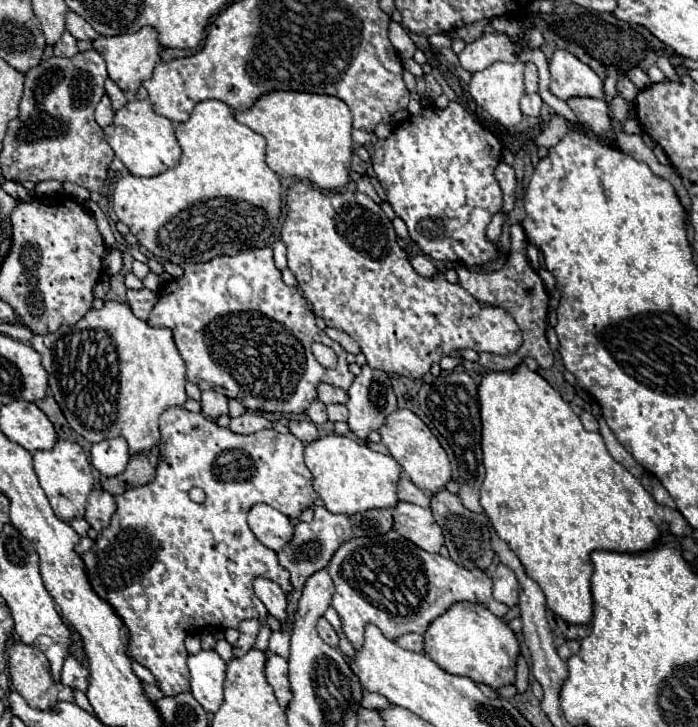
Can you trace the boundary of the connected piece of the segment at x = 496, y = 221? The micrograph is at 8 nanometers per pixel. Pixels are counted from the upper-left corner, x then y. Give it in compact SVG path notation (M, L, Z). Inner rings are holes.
M497 212L497 214L493 216L493 220L489 222L489 226L487 226L487 238L489 238L491 242L497 242L497 240L499 240L503 220L505 220L505 214L503 214L503 212Z

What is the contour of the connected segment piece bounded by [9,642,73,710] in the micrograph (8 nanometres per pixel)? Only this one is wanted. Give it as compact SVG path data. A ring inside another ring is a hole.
M15 642L9 648L9 676L15 690L31 708L49 710L59 700L73 700L73 690L51 680L45 654L29 644Z

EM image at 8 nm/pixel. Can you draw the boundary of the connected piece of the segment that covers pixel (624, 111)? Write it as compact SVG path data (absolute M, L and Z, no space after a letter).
M615 96L615 98L609 102L609 118L623 122L623 120L627 118L627 114L629 114L627 102L625 102L621 96Z

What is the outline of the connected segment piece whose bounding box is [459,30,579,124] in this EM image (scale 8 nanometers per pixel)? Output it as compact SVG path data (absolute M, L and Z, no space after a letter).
M521 30L521 34L519 34L517 40L511 40L505 32L491 32L491 34L485 32L481 38L477 38L475 42L471 42L471 44L465 46L465 50L459 54L459 60L461 60L461 66L463 66L465 70L469 70L469 72L483 70L483 68L491 66L491 64L497 62L497 60L503 60L503 62L529 60L529 62L533 62L533 64L539 68L539 96L543 98L543 102L545 102L549 108L553 108L559 116L563 116L567 122L579 124L579 118L571 112L571 108L569 108L563 100L559 100L557 96L553 96L553 94L549 92L549 66L547 66L547 58L545 58L545 54L543 54L539 48L531 48L531 50L525 48L527 42L529 42L529 36L527 36L523 30Z

